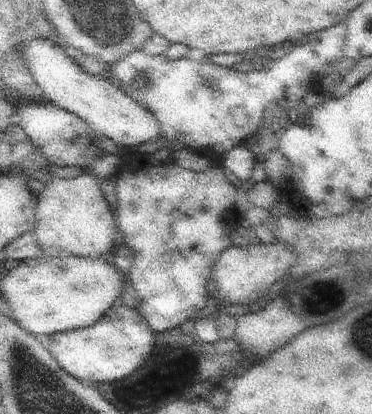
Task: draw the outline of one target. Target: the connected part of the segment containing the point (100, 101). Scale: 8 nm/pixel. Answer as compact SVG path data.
M37 38L23 44L22 54L46 98L85 120L99 136L107 136L128 148L164 140L160 121L145 106L126 94L112 78L103 79L88 74L68 56L64 46Z

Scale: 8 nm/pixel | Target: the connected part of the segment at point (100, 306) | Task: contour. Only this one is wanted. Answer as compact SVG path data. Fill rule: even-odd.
M103 257L27 258L2 279L2 296L18 324L34 336L53 335L94 326L114 305L122 301L128 274Z

